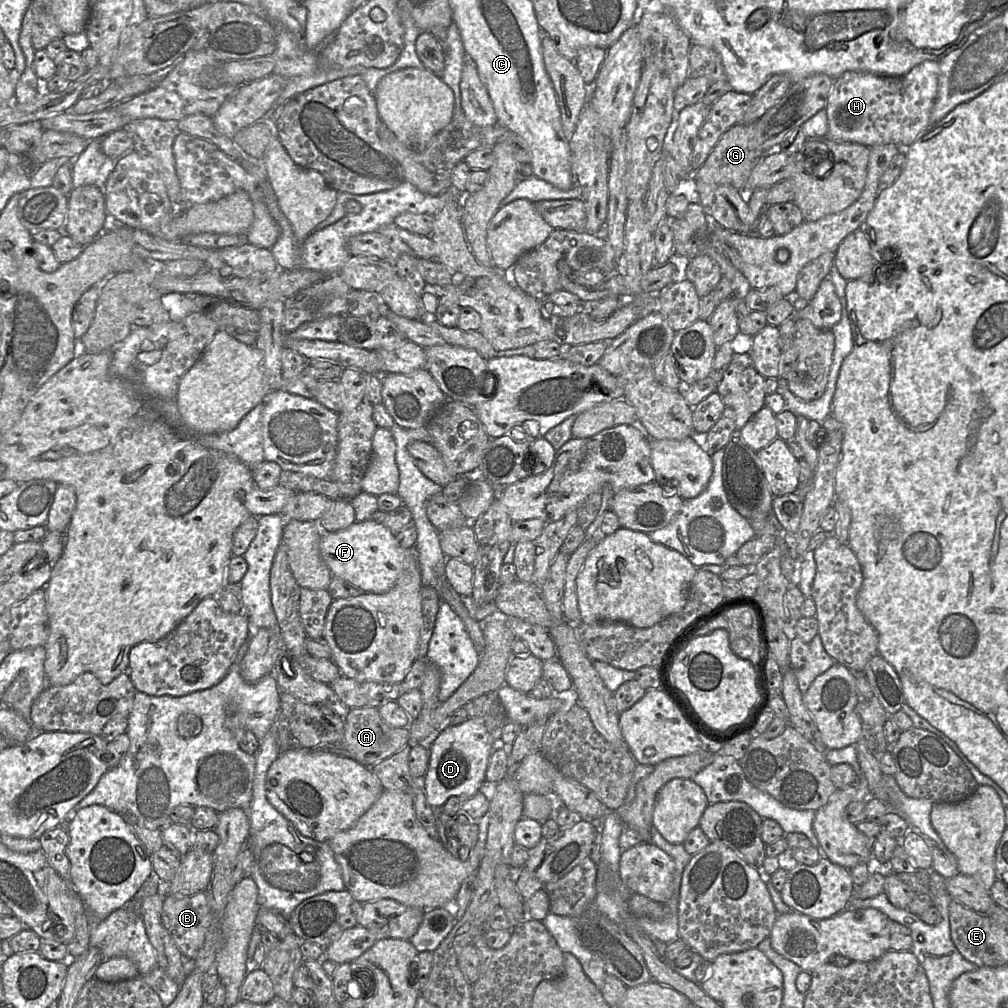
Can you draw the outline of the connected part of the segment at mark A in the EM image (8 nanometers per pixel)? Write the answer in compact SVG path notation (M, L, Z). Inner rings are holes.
M375 707L352 708L344 718L344 723L342 747L348 757L367 767L376 765L410 744L408 727L391 727L381 718Z

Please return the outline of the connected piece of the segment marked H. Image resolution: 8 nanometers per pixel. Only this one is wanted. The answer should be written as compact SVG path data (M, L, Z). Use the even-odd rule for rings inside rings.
M924 61L903 76L882 76L847 71L834 78L825 107L827 136L844 142L854 142L869 148L895 144L910 146L930 125L930 114L938 91L940 67L938 61Z

